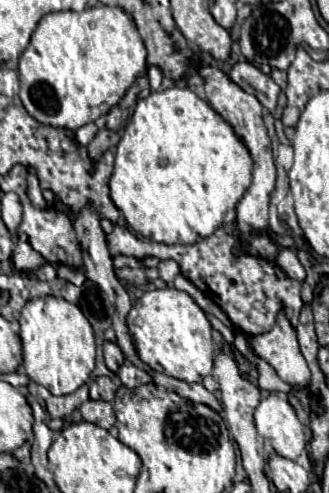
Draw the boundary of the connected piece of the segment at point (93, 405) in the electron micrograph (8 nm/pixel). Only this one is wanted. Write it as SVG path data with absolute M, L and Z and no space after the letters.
M89 399L79 407L79 411L81 411L85 421L95 423L95 425L99 425L103 429L111 429L115 425L116 417L115 413L113 413L113 407L107 401Z

